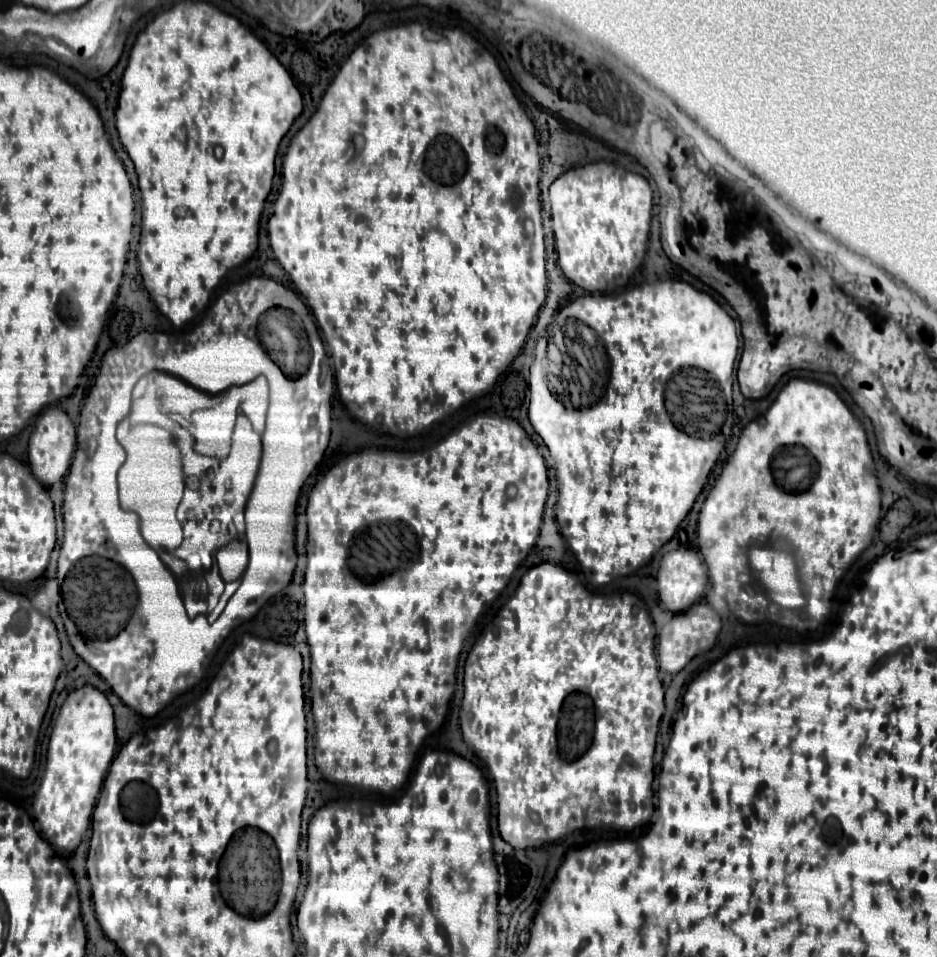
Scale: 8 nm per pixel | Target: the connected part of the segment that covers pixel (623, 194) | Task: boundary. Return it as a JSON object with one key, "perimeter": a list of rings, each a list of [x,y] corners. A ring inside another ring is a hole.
{"perimeter":[[[609,162],[585,164],[577,170],[567,170],[549,188],[551,220],[555,232],[557,262],[563,274],[587,292],[613,292],[629,282],[633,272],[641,266],[651,228],[653,192],[649,182],[635,172]]]}

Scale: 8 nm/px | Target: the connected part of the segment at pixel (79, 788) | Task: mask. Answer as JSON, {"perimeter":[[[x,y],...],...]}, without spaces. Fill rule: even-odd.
{"perimeter":[[[91,684],[71,690],[51,732],[45,774],[33,798],[33,816],[39,822],[43,838],[57,852],[69,856],[83,840],[115,748],[115,720],[107,696]]]}

